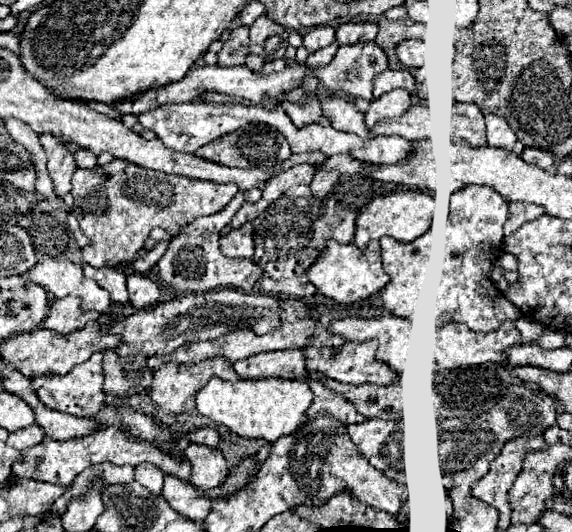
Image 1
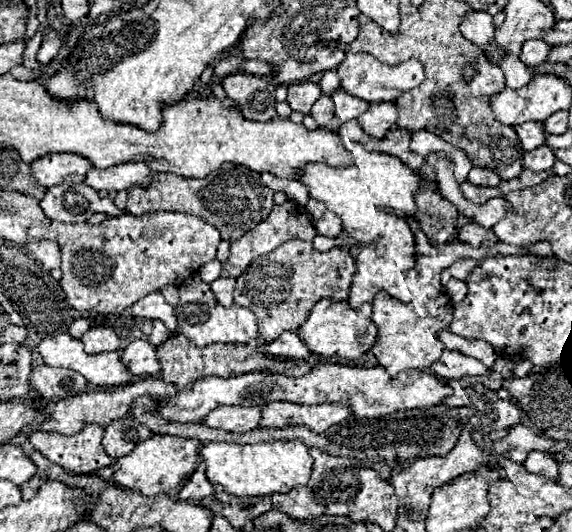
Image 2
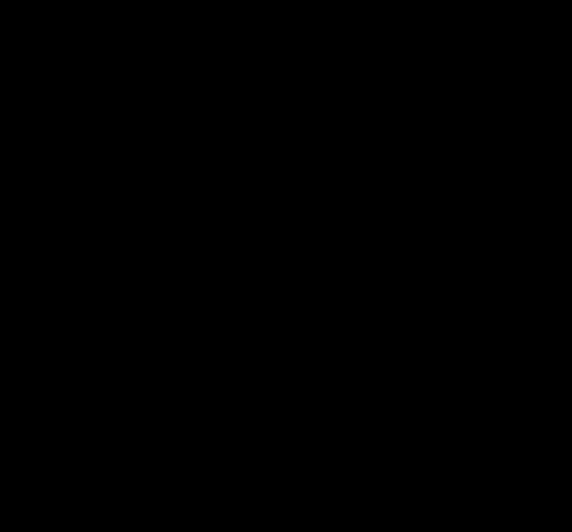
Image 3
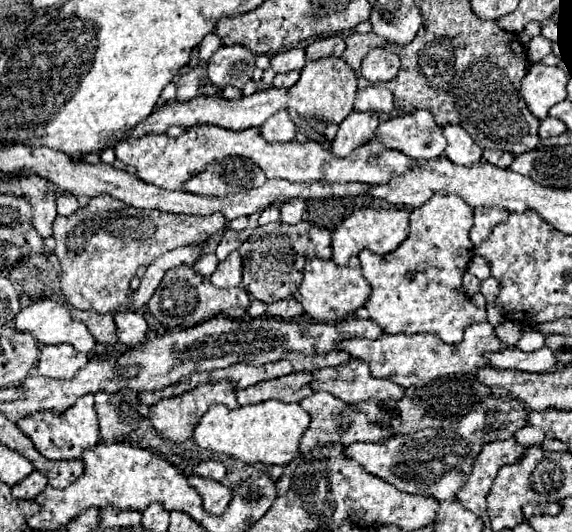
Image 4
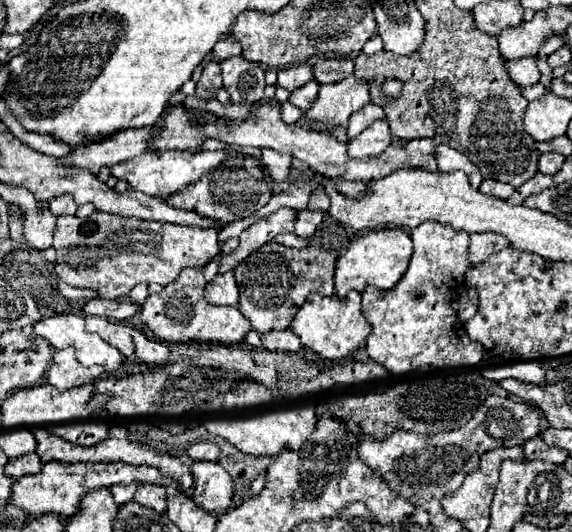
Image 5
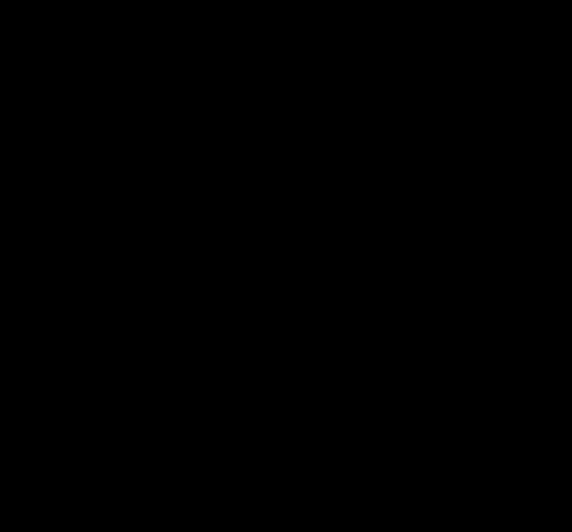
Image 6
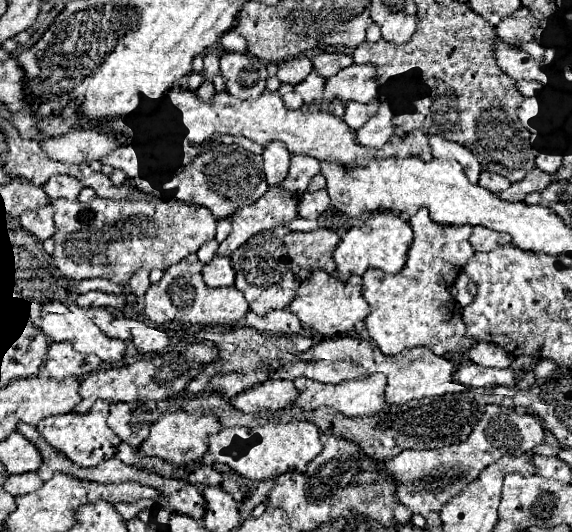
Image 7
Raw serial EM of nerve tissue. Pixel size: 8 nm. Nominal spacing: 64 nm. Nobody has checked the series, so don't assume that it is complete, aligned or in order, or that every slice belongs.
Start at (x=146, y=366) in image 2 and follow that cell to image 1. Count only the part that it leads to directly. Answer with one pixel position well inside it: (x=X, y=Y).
(x=143, y=293)

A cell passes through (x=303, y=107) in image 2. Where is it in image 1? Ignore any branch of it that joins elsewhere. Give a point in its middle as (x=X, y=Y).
(x=317, y=39)

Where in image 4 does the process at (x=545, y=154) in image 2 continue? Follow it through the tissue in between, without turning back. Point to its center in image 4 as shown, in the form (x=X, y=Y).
(x=550, y=128)

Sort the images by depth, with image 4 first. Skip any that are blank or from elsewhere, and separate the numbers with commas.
4, 1, 5, 7, 2

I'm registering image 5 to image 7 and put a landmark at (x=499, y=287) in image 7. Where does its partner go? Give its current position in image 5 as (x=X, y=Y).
(x=500, y=296)

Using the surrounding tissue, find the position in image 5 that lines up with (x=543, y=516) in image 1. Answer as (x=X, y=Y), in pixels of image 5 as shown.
(x=520, y=531)

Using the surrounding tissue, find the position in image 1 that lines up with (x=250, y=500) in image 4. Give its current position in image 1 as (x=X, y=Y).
(x=242, y=472)

